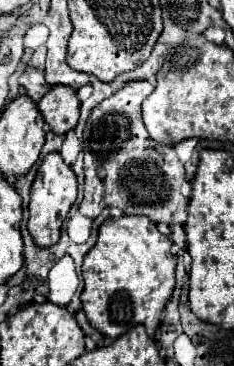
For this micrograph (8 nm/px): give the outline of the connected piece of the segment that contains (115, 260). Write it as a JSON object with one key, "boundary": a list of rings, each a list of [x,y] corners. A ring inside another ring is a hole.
{"boundary":[[[121,216],[103,222],[95,246],[83,258],[85,288],[81,302],[93,328],[109,338],[117,338],[131,326],[143,324],[147,334],[153,336],[175,288],[177,256],[173,256],[171,246],[173,242],[149,218]]]}

